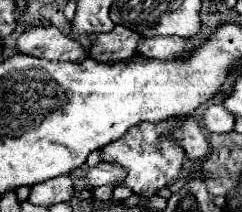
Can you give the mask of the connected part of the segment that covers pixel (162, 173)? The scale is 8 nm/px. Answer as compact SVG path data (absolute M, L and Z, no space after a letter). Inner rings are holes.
M168 118L162 122L140 122L132 126L122 138L116 142L110 142L108 146L100 148L100 156L108 164L118 164L126 170L126 176L122 180L124 186L132 188L132 192L140 196L154 196L160 188L174 182L180 174L182 162L184 162L184 150L172 140L172 132L184 122L186 118Z

